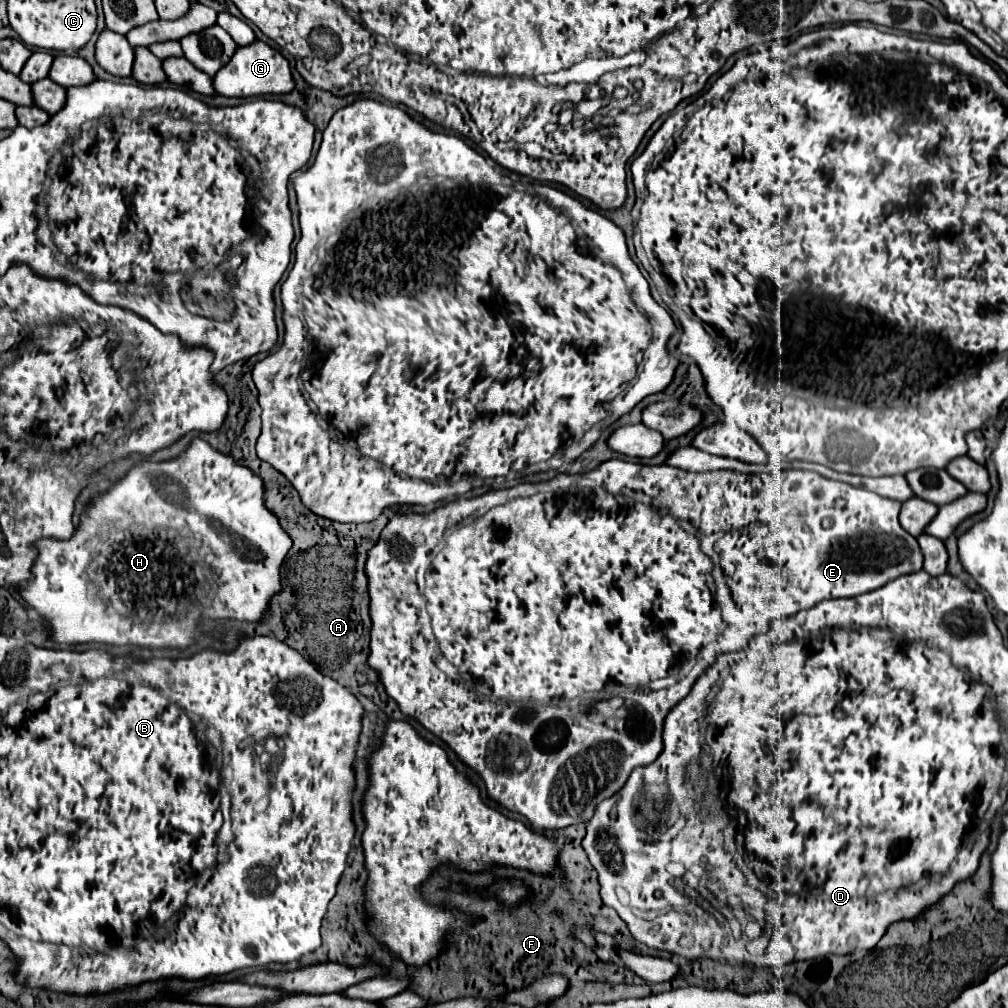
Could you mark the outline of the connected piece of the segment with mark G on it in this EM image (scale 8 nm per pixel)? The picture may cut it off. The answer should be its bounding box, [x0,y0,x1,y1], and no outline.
[213,40,293,98]

